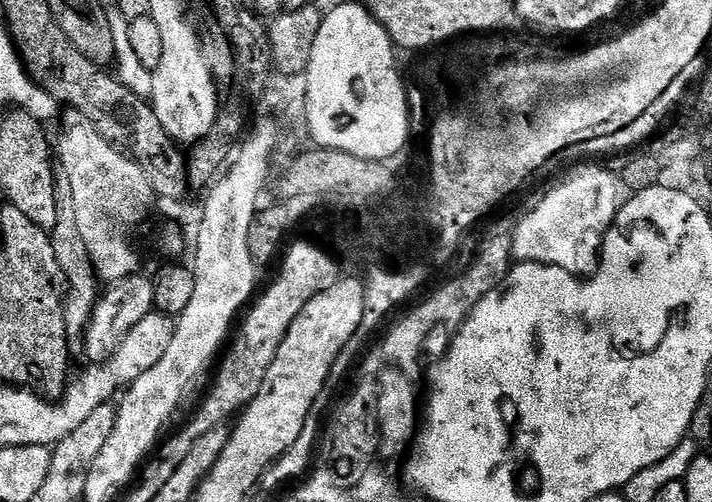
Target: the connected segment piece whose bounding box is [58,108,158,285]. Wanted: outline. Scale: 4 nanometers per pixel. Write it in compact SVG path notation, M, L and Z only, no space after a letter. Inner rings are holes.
M74 108L67 109L63 116L59 121L58 164L70 178L78 231L86 238L97 277L113 285L141 271L140 252L132 241L132 231L151 214L152 203L157 203L158 197L142 166L138 166L127 152L102 138L90 118Z

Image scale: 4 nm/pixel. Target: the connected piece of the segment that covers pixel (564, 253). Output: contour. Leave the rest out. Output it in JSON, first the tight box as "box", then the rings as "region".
{"box":[512,168,618,278],"region":[[[588,168],[552,188],[512,229],[512,254],[522,264],[549,264],[577,278],[591,278],[600,267],[604,234],[616,219],[618,180],[604,168]]]}

